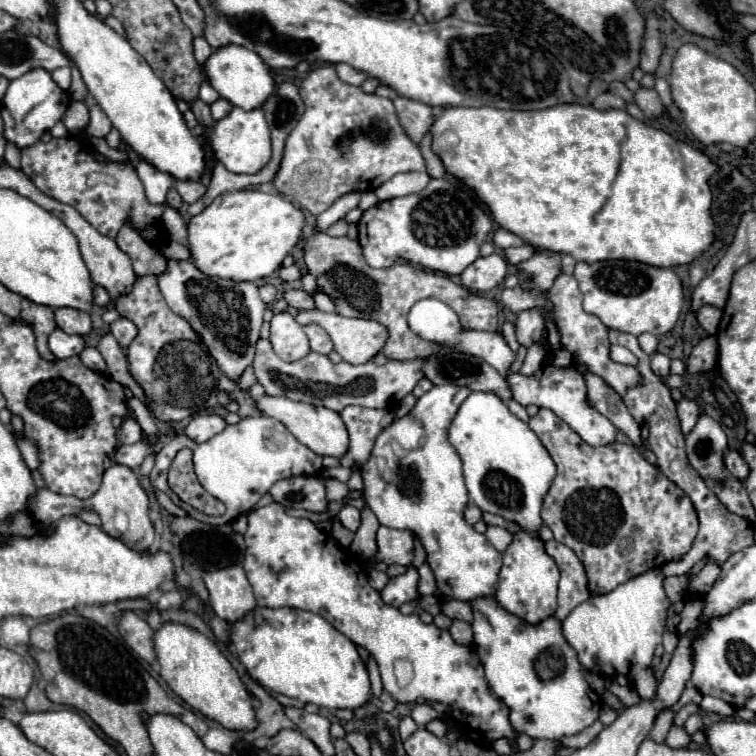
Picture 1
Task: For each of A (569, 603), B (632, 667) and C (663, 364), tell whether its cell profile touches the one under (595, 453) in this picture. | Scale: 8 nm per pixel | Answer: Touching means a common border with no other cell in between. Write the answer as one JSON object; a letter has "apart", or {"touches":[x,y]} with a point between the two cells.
{"A":{"touches":[579,561]},"B":{"touches":[626,581]},"C":"apart"}

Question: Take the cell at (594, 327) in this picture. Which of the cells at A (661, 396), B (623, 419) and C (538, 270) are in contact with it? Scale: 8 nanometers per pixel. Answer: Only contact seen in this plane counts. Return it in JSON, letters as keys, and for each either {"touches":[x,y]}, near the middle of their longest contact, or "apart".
{"A":{"touches":[634,385]},"B":{"touches":[602,378]},"C":{"touches":[553,282]}}

